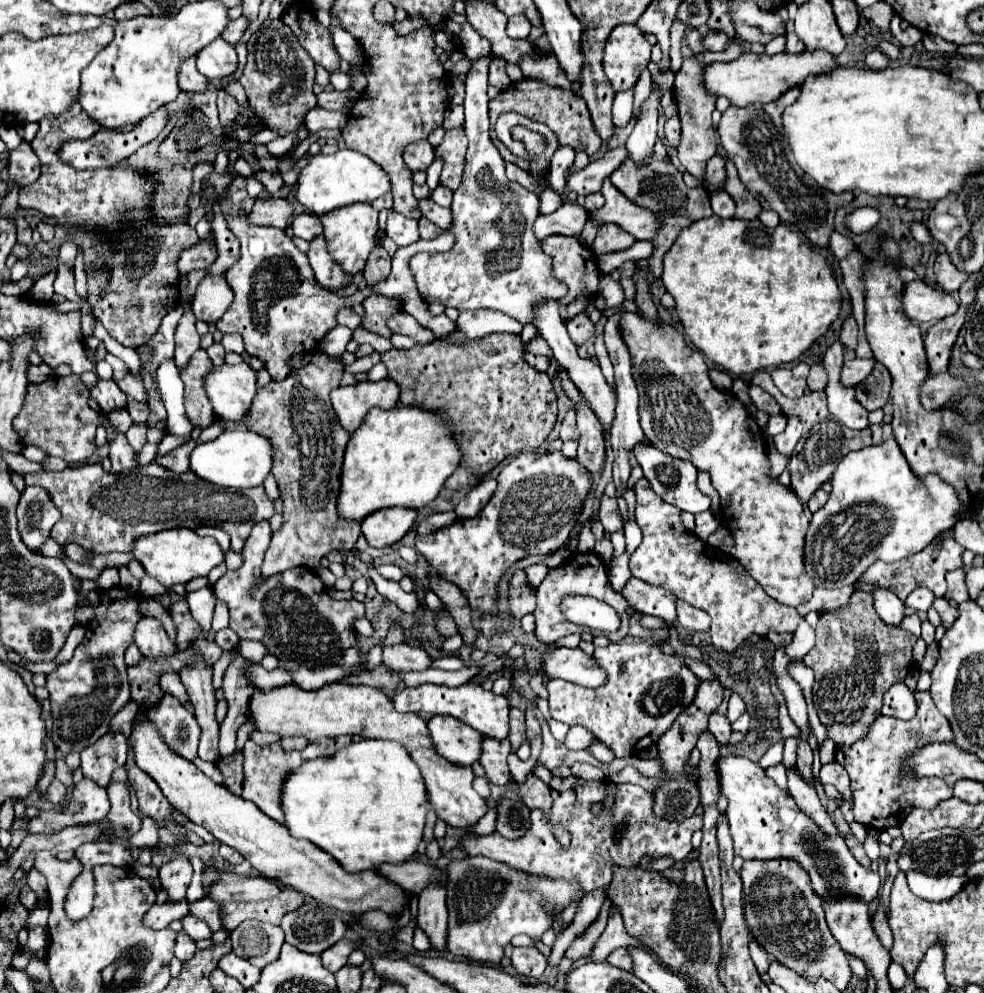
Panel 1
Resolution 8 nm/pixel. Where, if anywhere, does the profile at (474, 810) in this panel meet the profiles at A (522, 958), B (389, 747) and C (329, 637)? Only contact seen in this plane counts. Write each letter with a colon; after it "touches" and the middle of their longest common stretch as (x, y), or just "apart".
A: apart
B: touches (409, 756)
C: touches (316, 688)

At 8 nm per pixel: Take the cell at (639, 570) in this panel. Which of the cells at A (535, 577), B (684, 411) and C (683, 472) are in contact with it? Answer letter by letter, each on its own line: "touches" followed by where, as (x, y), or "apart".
A: apart
B: touches (761, 585)
C: touches (658, 496)

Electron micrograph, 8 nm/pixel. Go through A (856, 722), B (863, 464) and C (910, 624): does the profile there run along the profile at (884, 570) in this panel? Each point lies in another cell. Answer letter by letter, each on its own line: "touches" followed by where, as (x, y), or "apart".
A: touches (863, 590)
B: touches (895, 561)
C: apart

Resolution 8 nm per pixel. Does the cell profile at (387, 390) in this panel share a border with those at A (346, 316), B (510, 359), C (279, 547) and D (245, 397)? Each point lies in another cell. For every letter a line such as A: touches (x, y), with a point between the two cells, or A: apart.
A: apart
B: touches (397, 386)
C: touches (335, 413)
D: apart

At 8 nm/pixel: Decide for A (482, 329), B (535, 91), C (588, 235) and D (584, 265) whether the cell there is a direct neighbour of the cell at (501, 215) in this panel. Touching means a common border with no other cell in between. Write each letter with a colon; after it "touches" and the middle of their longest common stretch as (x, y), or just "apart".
A: touches (495, 310)
B: touches (488, 125)
C: apart
D: touches (552, 271)

